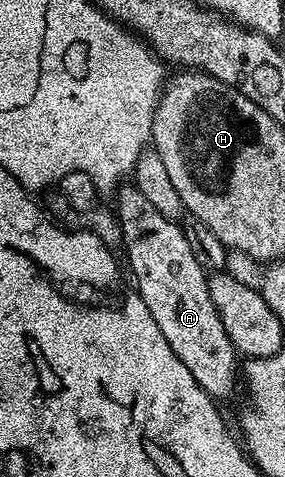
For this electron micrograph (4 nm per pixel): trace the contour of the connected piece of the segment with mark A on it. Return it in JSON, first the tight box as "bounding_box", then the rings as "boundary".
{"bounding_box":[115,185,239,401],"boundary":[[[125,185],[116,192],[117,207],[115,214],[121,225],[120,242],[125,243],[125,255],[129,258],[129,267],[133,270],[135,290],[141,296],[143,305],[147,305],[151,317],[155,317],[155,325],[159,325],[159,333],[167,337],[167,345],[171,345],[171,353],[187,365],[191,377],[199,381],[201,388],[215,401],[222,401],[239,387],[239,353],[231,345],[231,337],[227,337],[227,329],[223,329],[223,321],[219,321],[219,313],[211,301],[209,278],[207,272],[195,259],[195,254],[187,243],[180,222],[168,219],[159,213],[155,206],[143,197],[134,185]]]}

